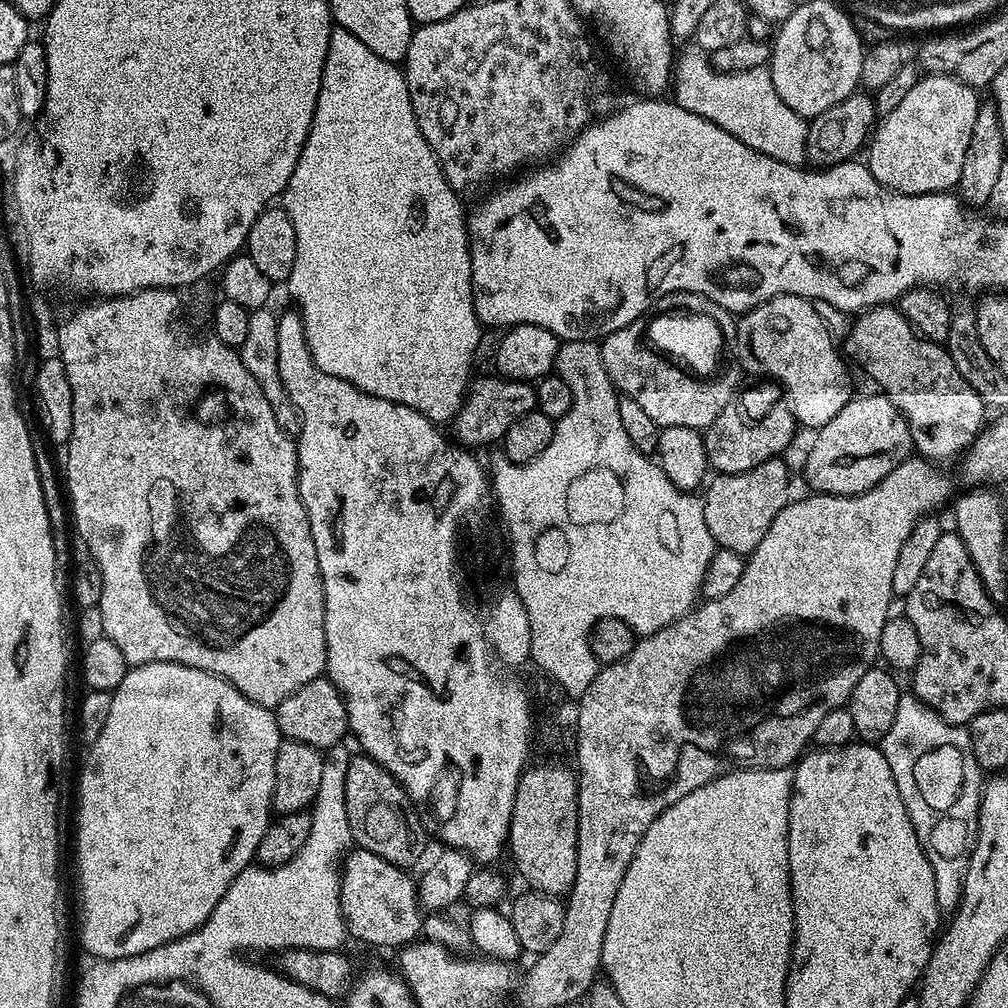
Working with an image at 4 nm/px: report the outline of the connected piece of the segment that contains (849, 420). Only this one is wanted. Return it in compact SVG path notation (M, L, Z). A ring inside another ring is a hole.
M853 395L852 401L815 433L816 441L804 460L804 476L813 493L857 496L870 490L913 455L912 427L889 396Z

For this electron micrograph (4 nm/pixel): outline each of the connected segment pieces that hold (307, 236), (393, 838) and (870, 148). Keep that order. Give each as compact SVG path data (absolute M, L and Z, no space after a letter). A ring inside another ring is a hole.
M333 27L330 46L326 50L314 122L310 126L306 146L302 146L298 166L294 166L294 174L290 174L290 182L282 193L284 213L290 222L294 222L294 234L298 238L298 258L294 258L294 270L290 270L286 289L296 299L295 307L304 317L306 342L318 367L326 370L326 374L334 374L334 378L342 378L355 388L361 388L366 394L386 398L386 402L410 406L410 410L418 410L418 414L437 426L445 425L460 415L464 398L474 379L473 356L482 333L482 325L472 301L472 246L466 223L466 208L460 205L460 200L461 197L450 186L450 182L446 182L442 166L430 150L426 138L422 138L422 130L418 130L403 71L397 65L386 62L386 58L378 58L378 54L374 54L366 42L358 42L350 30Z
M357 754L344 772L346 818L350 818L353 841L359 847L378 854L386 862L408 870L424 856L424 824L420 821L417 805L409 800L404 788L378 762Z
M924 74L888 116L877 123L867 145L866 163L870 174L882 186L908 194L934 194L955 189L960 183L962 162L970 134L974 134L974 118L978 118L982 100L977 89L953 76Z

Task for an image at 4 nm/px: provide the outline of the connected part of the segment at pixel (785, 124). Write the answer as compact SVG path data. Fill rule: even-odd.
M691 51L685 54L681 64L679 61L674 72L675 103L681 104L686 110L690 110L718 126L722 126L722 130L726 130L726 134L734 134L734 138L741 140L747 148L758 150L783 164L803 165L808 155L809 121L780 101L778 90L774 90L772 85L771 71L767 67L763 67L745 72L717 72L710 70L709 61L699 51Z

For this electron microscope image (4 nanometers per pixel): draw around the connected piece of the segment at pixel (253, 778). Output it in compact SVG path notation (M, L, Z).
M142 664L133 667L125 674L122 682L112 692L110 714L106 718L106 726L102 726L102 734L98 734L98 738L91 741L89 748L92 749L88 752L88 761L85 762L84 769L80 772L80 809L76 812L76 872L80 875L80 940L92 958L121 960L127 956L137 956L163 944L168 944L171 940L177 940L186 934L195 932L197 928L201 928L208 921L210 914L214 914L214 906L218 906L218 902L222 902L222 894L226 894L226 890L230 890L230 882L234 882L234 878L238 878L238 874L242 874L242 870L256 860L258 842L262 842L268 825L274 819L272 799L276 785L276 759L280 753L281 743L282 737L275 711L271 708L258 706L250 698L243 696L233 684L226 682L221 676L216 676L212 672L203 672L185 664Z

